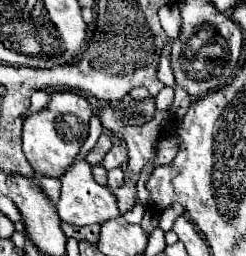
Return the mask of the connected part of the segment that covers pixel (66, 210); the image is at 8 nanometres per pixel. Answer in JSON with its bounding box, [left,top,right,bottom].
[59,157,119,227]

